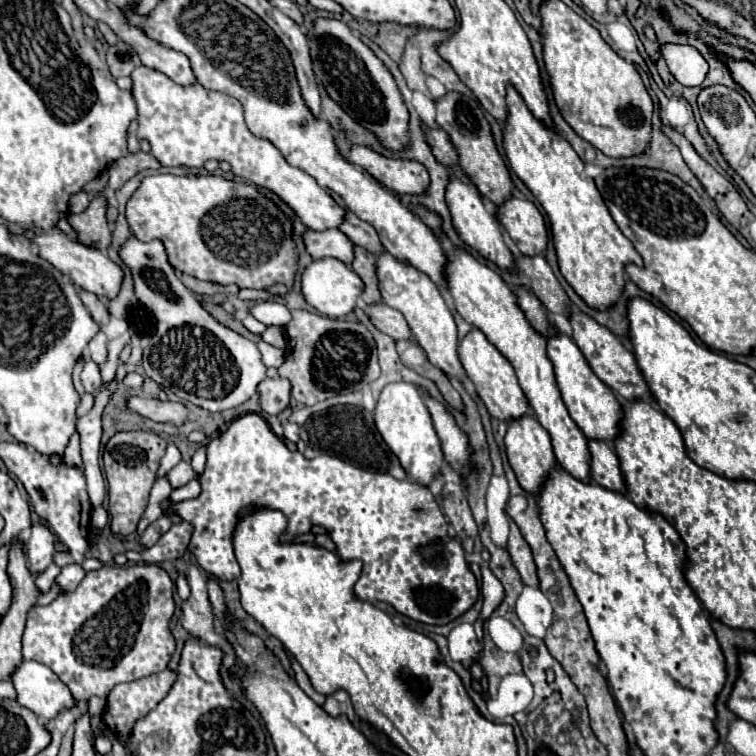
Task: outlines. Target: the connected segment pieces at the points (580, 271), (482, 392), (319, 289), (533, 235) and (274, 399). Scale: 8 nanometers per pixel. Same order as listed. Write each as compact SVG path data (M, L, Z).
M513 86L505 88L505 100L507 118L503 122L503 148L507 162L549 216L551 240L561 274L591 308L605 310L621 296L627 278L625 266L631 262L643 266L643 260L617 228L595 182L583 174L583 162L571 144L551 126L537 120Z
M473 328L461 342L459 342L459 360L467 372L467 376L471 378L471 382L475 384L475 390L479 394L479 398L483 400L483 404L487 406L489 414L493 418L499 418L503 422L511 422L523 414L527 414L529 404L527 398L517 382L515 370L509 364L509 360L487 340L487 336L479 330Z
M321 258L305 266L301 274L301 292L305 302L313 306L319 314L329 318L343 318L353 310L359 294L363 292L363 282L359 280L359 276L355 276L355 272L351 272L347 264L335 258Z
M511 196L499 206L497 212L497 220L521 254L535 256L547 248L545 220L533 202Z
M265 378L259 388L259 404L265 414L281 414L291 400L291 382L287 378Z

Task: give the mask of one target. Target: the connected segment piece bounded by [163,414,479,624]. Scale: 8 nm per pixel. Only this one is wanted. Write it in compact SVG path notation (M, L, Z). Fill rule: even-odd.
M245 414L227 428L227 432L213 438L207 446L207 466L201 474L201 494L195 500L185 502L163 502L165 510L173 506L173 510L193 526L193 536L189 542L189 552L197 558L199 566L217 576L219 580L237 580L239 578L239 564L233 554L233 532L237 528L241 514L251 514L261 508L279 510L287 518L287 526L279 536L279 542L291 542L293 538L309 532L315 524L323 526L329 538L335 544L335 554L343 562L361 560L363 570L353 588L355 598L365 602L387 602L397 612L409 616L411 620L425 622L425 624L449 624L451 620L459 618L467 612L477 596L477 580L469 570L465 560L465 552L461 544L447 534L447 520L441 514L433 494L417 482L411 480L395 480L389 474L369 472L357 466L343 462L341 458L321 454L313 460L307 460L299 452L291 452L281 438L273 434L269 424L259 414ZM441 540L443 552L437 560L425 562L419 554L419 546Z

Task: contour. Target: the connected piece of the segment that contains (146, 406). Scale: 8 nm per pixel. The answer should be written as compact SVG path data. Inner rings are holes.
M131 396L127 400L127 406L153 420L153 422L169 422L169 424L183 424L187 420L187 408L179 402L161 402L155 398L139 398L139 396Z

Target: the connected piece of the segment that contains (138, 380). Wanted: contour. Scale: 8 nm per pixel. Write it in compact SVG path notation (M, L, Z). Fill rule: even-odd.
M129 372L123 378L123 384L127 388L133 388L133 390L141 390L143 388L143 382L145 382L145 376L143 374L137 374L137 372Z

